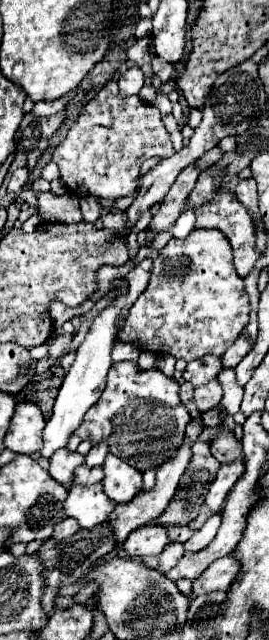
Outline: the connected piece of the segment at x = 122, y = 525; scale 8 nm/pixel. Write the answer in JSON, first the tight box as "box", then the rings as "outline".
{"box":[109,437,193,543],"outline":[[[185,437],[185,441],[181,443],[181,449],[179,449],[169,461],[165,461],[165,465],[161,465],[161,467],[157,469],[155,487],[149,489],[149,491],[141,491],[141,493],[137,493],[131,501],[119,503],[119,505],[115,507],[115,511],[109,515],[109,519],[113,521],[113,533],[117,533],[117,541],[123,543],[129,533],[133,533],[137,527],[143,527],[143,525],[153,523],[153,521],[163,513],[163,509],[165,509],[165,507],[169,505],[169,501],[173,499],[173,495],[175,495],[175,491],[177,491],[177,485],[179,485],[179,479],[181,479],[181,475],[185,473],[189,461],[191,461],[191,457],[193,457],[191,447],[193,447],[193,441],[191,441],[189,437]]]}

